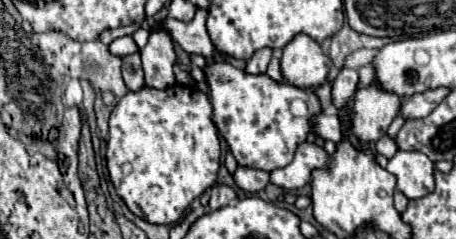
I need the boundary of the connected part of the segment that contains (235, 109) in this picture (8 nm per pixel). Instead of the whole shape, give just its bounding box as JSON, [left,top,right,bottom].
[203,62,321,172]

